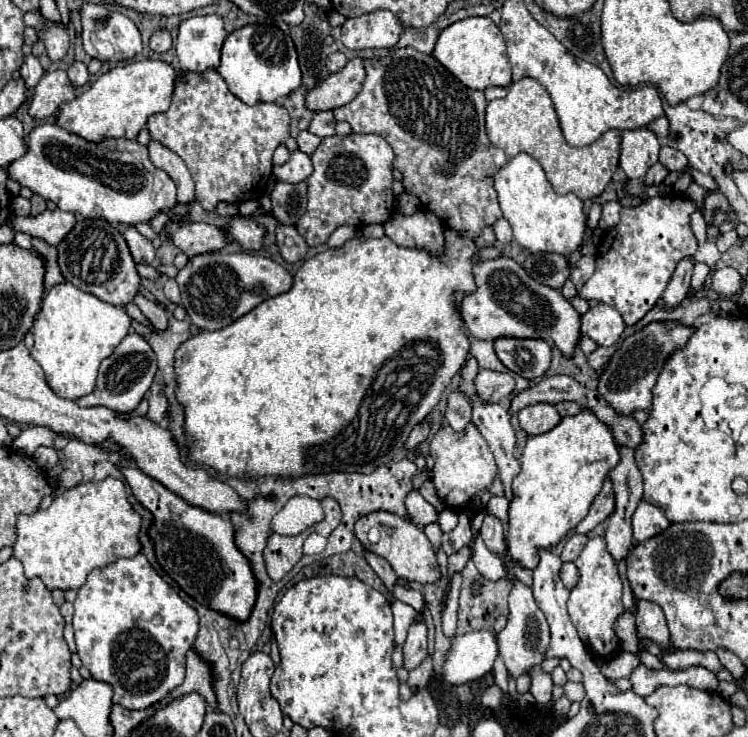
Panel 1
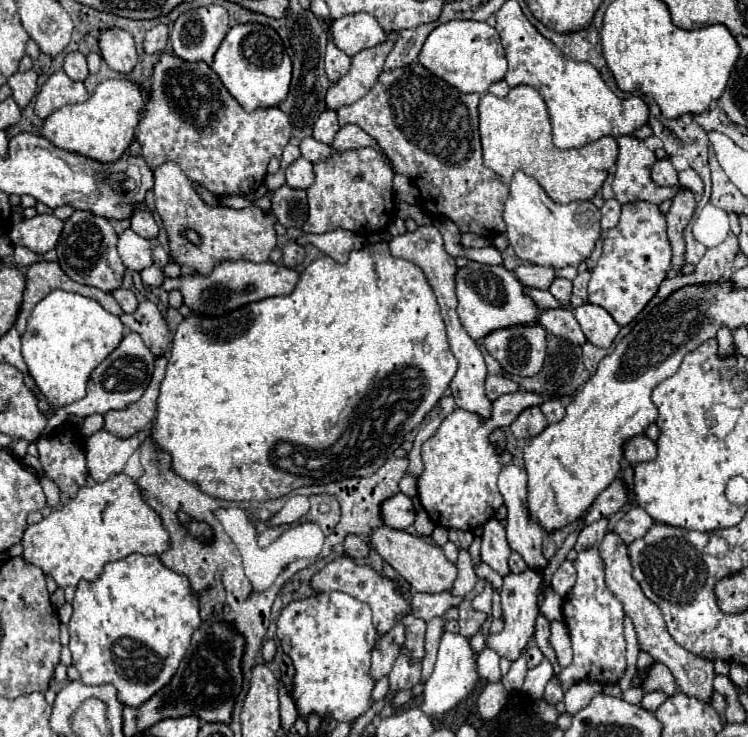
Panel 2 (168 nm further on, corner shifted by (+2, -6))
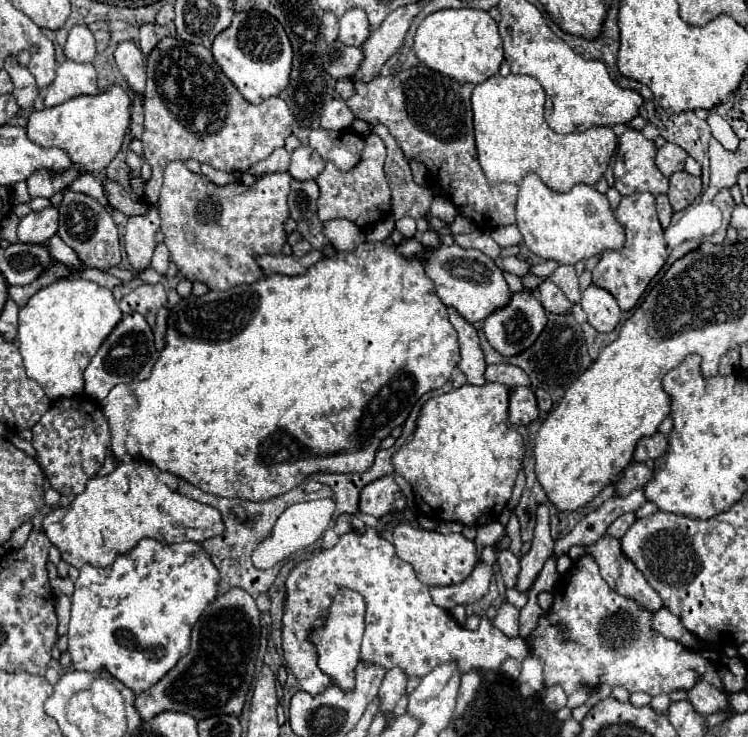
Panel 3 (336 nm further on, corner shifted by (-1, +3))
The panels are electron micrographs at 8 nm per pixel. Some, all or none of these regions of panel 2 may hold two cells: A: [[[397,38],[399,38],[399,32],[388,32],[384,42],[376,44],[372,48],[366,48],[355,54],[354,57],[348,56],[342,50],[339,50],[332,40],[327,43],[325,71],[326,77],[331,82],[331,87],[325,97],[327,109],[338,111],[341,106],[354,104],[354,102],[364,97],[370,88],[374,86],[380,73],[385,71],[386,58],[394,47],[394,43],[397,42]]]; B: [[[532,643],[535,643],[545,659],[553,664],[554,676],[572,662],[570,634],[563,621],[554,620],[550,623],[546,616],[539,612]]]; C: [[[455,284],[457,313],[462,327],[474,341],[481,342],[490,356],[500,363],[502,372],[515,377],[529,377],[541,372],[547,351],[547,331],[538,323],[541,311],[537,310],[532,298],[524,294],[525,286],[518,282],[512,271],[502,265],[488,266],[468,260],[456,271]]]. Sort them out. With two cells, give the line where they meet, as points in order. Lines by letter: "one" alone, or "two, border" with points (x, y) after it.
A: two, border (351, 57), (349, 70), (331, 83)
B: two, border (551, 623), (549, 625), (548, 643), (555, 654), (555, 659), (560, 669)
C: two, border (537, 322), (531, 324), (517, 323), (494, 329), (481, 342)

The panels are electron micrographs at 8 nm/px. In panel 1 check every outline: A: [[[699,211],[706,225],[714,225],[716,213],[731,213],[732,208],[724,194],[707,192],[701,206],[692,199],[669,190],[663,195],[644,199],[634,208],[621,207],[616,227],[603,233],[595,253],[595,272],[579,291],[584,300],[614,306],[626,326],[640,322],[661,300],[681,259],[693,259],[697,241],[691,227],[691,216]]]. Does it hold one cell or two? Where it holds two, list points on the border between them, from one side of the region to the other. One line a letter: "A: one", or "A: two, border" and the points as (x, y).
A: one

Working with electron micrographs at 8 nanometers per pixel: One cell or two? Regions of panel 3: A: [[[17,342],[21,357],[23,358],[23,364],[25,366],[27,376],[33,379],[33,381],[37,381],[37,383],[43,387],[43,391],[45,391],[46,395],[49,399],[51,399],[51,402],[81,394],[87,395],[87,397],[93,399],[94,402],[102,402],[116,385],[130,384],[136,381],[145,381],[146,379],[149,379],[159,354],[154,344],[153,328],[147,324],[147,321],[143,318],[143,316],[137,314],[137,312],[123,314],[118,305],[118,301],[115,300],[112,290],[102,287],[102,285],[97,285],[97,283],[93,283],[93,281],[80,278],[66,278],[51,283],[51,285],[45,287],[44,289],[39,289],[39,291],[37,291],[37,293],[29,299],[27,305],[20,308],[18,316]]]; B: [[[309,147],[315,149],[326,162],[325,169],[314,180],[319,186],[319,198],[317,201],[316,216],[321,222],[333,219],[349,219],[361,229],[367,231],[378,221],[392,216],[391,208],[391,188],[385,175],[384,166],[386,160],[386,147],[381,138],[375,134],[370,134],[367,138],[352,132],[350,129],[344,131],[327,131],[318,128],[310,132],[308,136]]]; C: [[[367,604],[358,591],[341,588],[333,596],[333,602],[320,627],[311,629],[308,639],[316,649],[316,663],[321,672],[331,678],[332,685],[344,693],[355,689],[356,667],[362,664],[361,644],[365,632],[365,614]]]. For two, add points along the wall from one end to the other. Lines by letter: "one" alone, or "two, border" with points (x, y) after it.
A: two, border (124, 314), (102, 341), (86, 365), (83, 372), (84, 393)
B: two, border (365, 138), (364, 146), (357, 162), (347, 170), (342, 170), (331, 161), (326, 162)
C: one

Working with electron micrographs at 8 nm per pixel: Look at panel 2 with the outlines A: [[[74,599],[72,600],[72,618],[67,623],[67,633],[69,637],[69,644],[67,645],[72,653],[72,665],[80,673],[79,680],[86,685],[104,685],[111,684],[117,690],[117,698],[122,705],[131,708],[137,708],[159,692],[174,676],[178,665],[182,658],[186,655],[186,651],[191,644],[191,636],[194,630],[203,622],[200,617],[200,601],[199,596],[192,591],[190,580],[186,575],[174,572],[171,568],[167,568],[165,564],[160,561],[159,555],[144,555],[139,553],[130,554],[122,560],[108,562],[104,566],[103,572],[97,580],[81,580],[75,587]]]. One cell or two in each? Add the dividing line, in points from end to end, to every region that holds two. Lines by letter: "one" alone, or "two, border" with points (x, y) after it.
A: one

